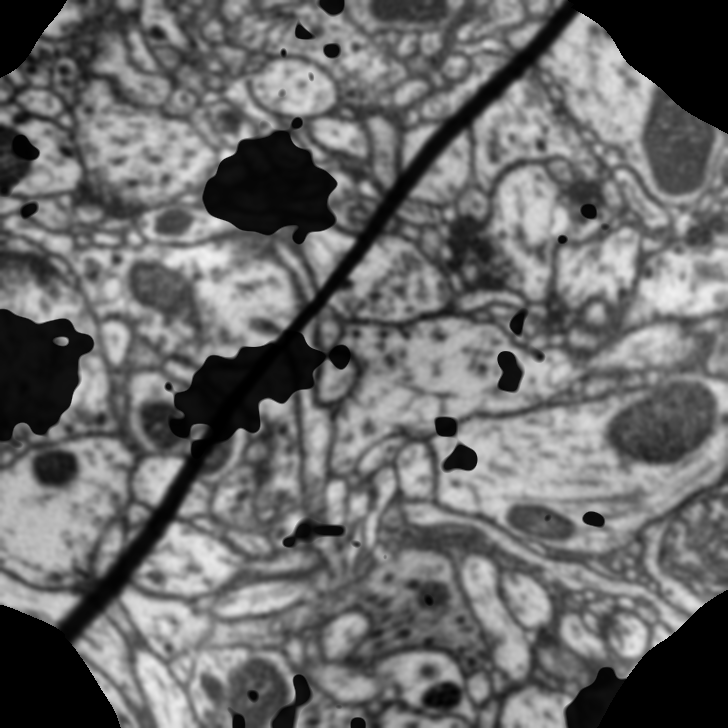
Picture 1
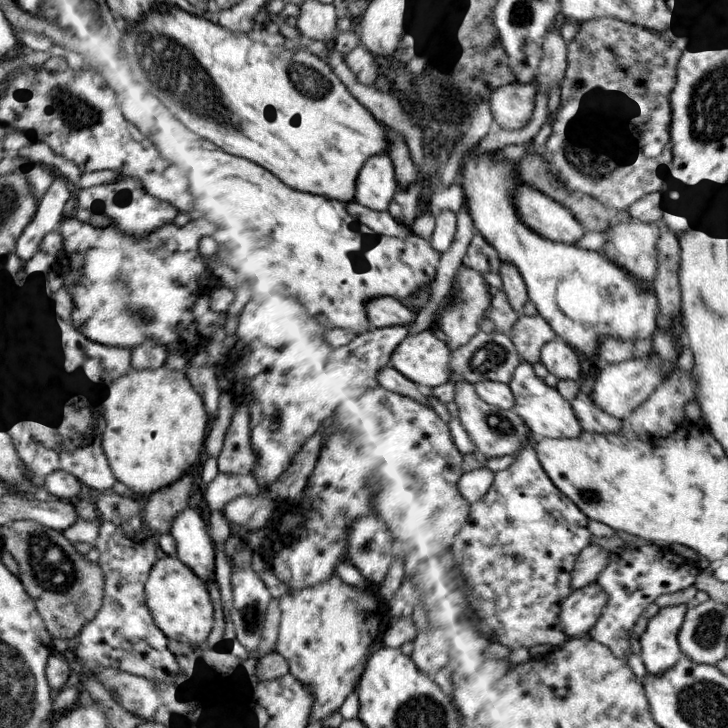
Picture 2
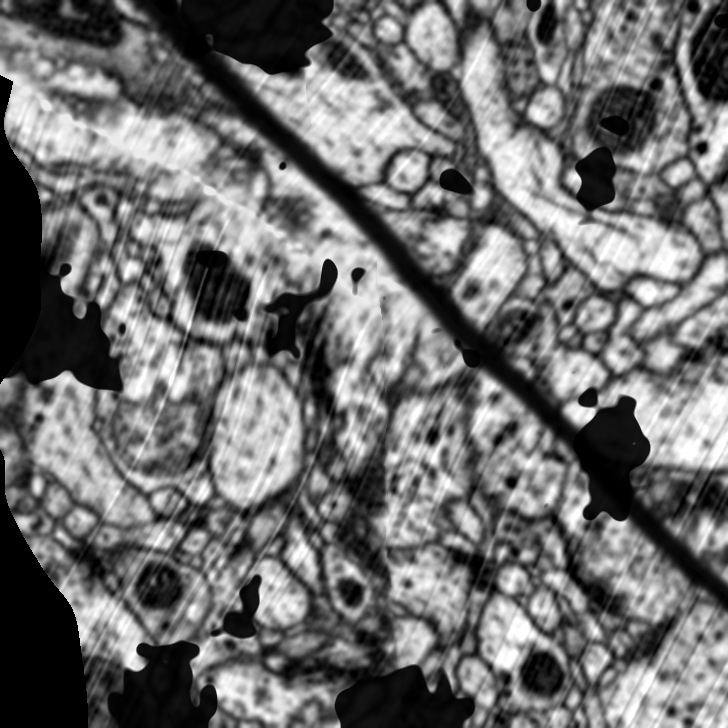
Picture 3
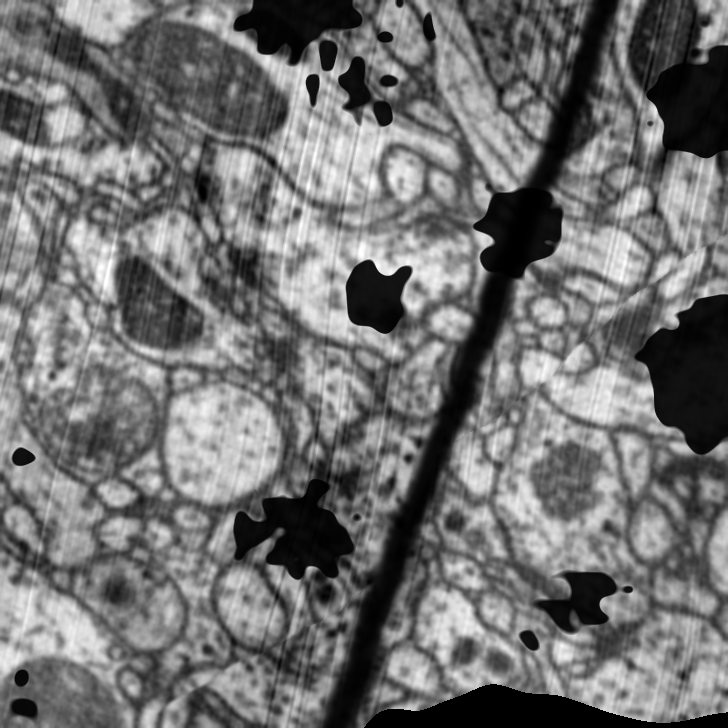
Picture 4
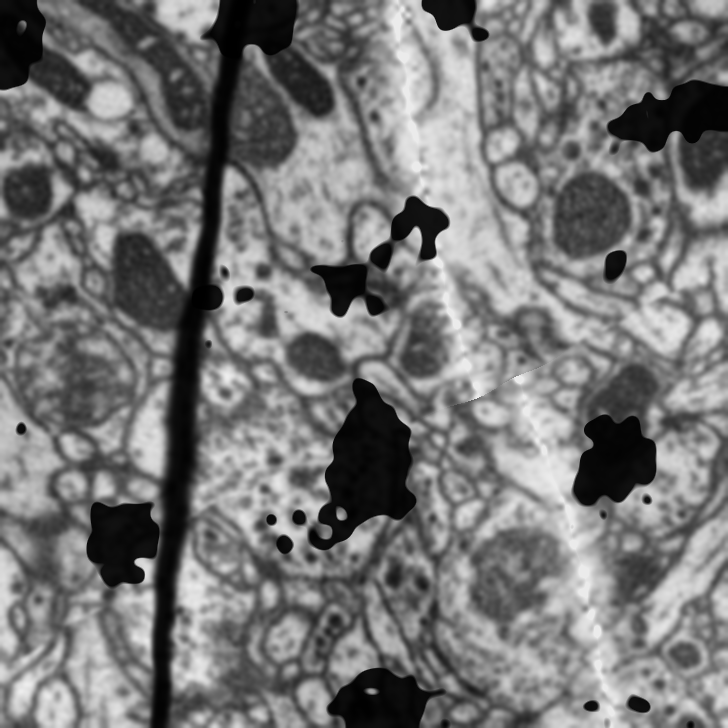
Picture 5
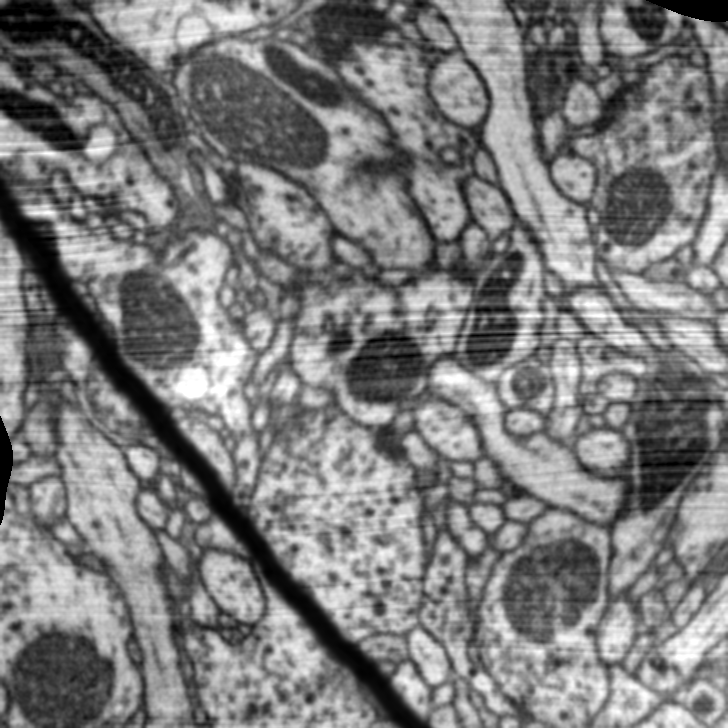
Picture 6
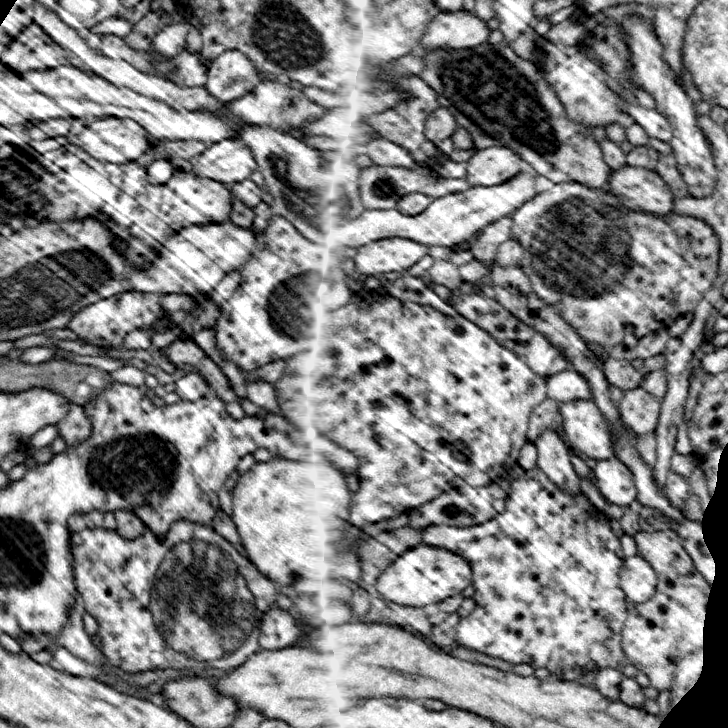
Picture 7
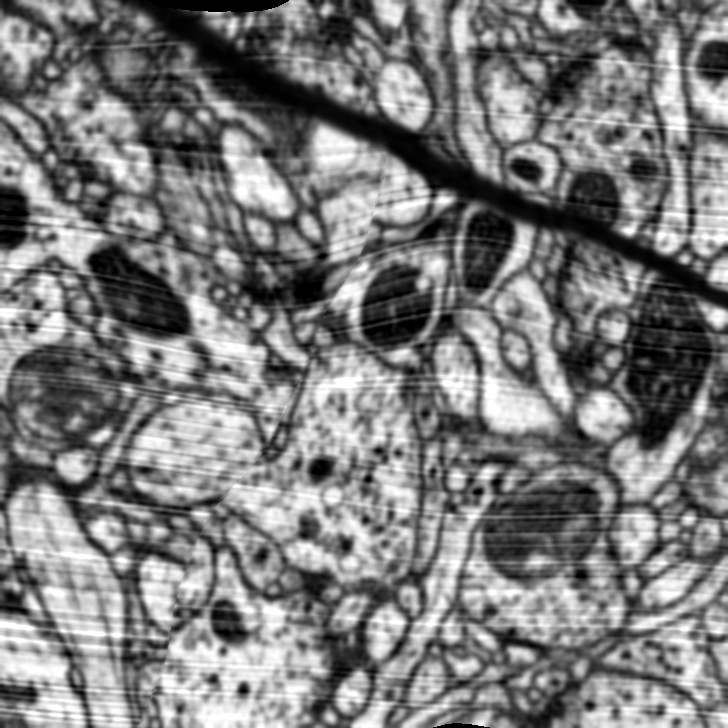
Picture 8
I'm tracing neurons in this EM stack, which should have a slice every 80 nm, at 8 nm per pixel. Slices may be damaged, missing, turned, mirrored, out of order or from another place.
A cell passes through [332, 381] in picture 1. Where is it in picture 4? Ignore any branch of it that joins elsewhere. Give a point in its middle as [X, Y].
[452, 323]

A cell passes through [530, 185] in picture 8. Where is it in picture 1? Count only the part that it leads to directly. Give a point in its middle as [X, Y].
[345, 632]

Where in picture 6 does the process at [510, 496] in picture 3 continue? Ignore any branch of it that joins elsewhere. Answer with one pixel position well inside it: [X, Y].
[472, 540]

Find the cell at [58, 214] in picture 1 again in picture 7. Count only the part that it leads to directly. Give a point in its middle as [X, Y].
[639, 411]

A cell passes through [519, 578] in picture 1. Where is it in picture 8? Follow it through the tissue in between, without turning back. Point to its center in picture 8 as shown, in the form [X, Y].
[402, 93]

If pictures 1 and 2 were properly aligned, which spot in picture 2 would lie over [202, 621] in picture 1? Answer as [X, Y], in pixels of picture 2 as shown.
[591, 227]

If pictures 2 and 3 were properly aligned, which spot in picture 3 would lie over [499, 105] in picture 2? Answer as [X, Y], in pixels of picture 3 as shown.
[531, 108]

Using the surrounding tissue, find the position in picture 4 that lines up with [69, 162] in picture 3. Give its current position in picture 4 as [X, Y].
[6, 155]

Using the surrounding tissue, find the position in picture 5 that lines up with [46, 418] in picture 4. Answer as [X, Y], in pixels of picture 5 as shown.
[22, 362]

